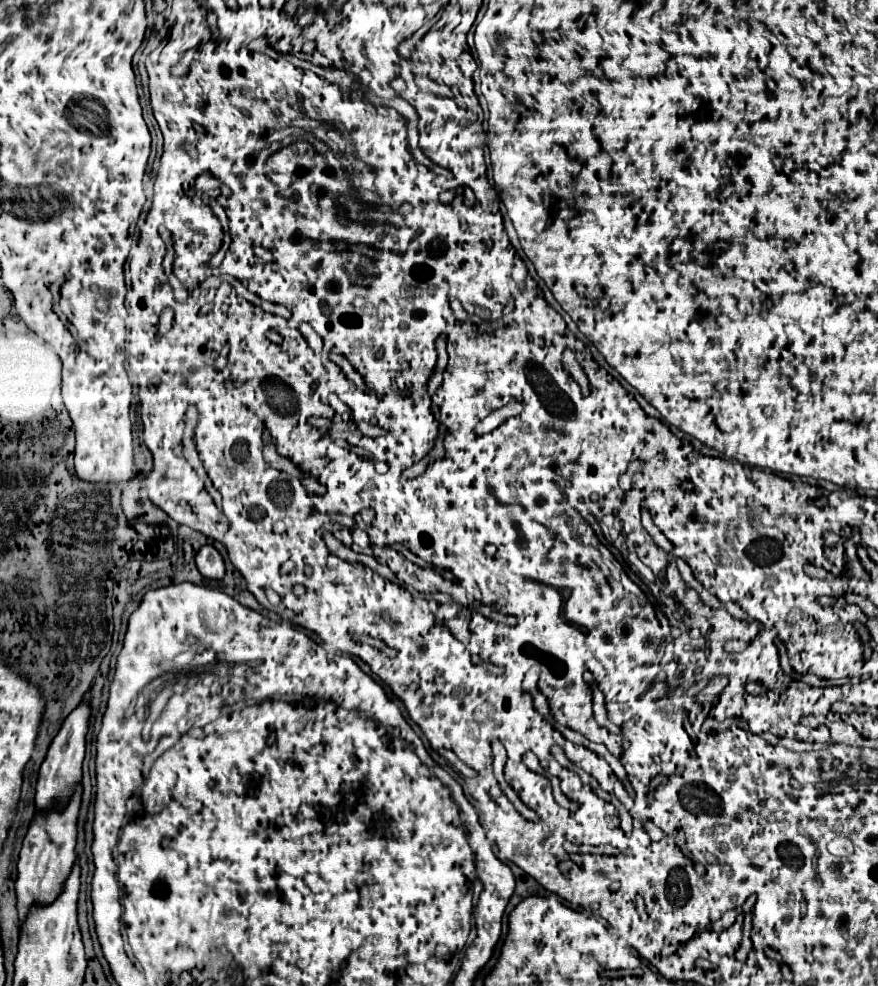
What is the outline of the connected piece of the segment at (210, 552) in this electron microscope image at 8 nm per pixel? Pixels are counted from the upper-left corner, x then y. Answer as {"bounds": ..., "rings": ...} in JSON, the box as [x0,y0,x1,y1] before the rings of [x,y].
{"bounds":[197,545,225,579],"rings":[[[205,545],[197,553],[197,569],[207,579],[223,579],[225,565],[221,553],[213,545]]]}

